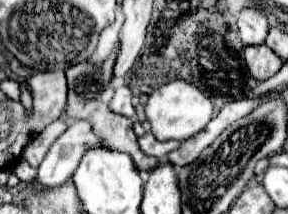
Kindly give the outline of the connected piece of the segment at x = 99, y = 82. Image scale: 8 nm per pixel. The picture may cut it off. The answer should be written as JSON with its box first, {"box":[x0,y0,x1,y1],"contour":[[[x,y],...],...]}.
{"box":[67,51,159,175],"contour":[[[117,51],[105,61],[103,67],[91,67],[87,61],[83,61],[81,65],[73,65],[67,69],[67,83],[69,83],[69,99],[67,99],[67,115],[73,117],[73,119],[83,119],[83,121],[89,121],[95,135],[105,139],[105,143],[111,147],[111,149],[117,149],[117,151],[125,151],[131,155],[137,171],[141,175],[147,175],[149,171],[153,171],[157,165],[159,165],[159,159],[155,157],[149,157],[141,151],[139,143],[137,143],[137,135],[133,131],[133,123],[127,119],[127,117],[121,117],[113,111],[109,111],[109,101],[113,97],[113,85],[111,85],[111,67],[113,67],[113,61],[115,61],[115,55]]]}

